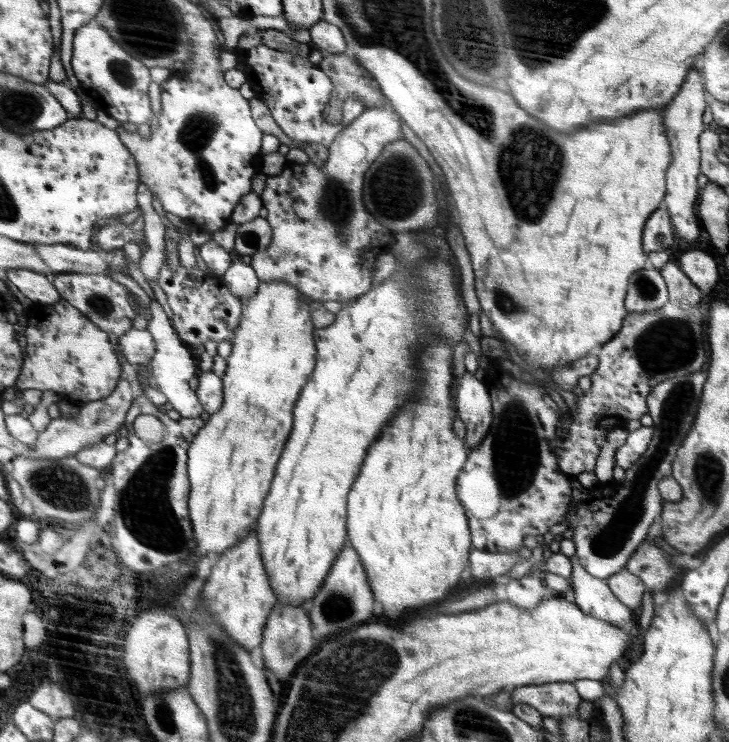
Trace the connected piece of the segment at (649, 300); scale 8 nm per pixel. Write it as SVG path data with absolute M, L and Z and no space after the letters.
M649 262L628 279L624 299L628 314L656 311L666 305L668 300L669 292L664 277Z

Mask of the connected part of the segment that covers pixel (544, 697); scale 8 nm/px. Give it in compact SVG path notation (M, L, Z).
M552 682L544 685L527 685L511 690L512 704L526 702L533 706L542 717L558 721L576 713L583 698L573 683Z

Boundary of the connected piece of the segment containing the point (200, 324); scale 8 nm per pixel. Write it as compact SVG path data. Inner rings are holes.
M163 265L160 269L157 283L166 294L166 302L172 310L171 323L176 334L187 346L204 344L208 340L219 343L232 341L234 328L238 326L242 302L238 296L229 291L222 277L210 274L207 270L178 267L176 271Z

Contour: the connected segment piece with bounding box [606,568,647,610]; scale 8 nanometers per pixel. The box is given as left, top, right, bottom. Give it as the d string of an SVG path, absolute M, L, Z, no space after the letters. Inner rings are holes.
M621 568L606 581L614 596L632 610L641 604L642 596L647 591L643 580L626 568Z

